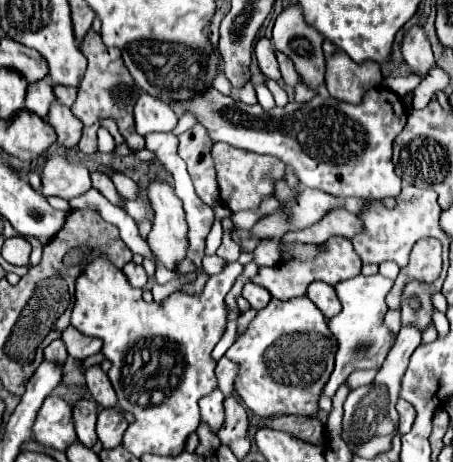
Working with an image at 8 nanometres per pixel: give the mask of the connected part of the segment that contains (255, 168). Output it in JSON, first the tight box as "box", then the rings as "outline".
{"box":[211,142,285,212],"outline":[[[215,142],[215,146],[211,148],[211,156],[213,156],[215,168],[225,168],[217,174],[217,182],[219,182],[219,190],[221,190],[221,200],[227,204],[227,208],[231,212],[257,210],[265,196],[273,196],[275,184],[273,184],[273,176],[269,174],[267,168],[279,168],[279,178],[285,176],[285,166],[283,166],[283,162],[279,162],[279,158],[241,150],[231,144],[225,144],[225,142]]]}

